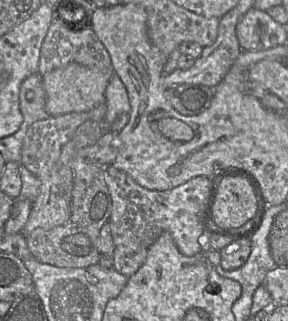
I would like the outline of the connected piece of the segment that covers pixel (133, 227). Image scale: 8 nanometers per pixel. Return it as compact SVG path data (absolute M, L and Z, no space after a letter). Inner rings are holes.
M112 164L105 167L105 178L112 199L109 218L114 241L113 268L132 276L145 262L147 252L163 232L170 233L179 252L187 257L209 250L209 236L203 232L201 213L210 190L206 176L197 176L170 190L149 190Z

